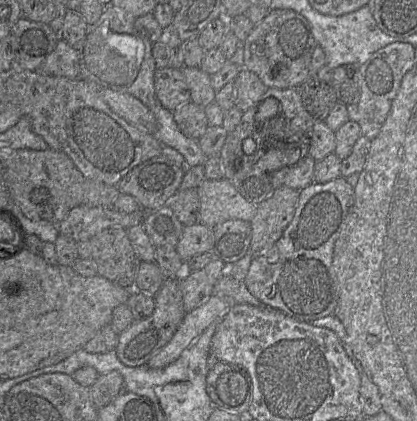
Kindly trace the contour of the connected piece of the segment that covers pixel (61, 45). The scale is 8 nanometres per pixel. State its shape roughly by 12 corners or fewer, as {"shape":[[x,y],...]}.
{"shape":[[60,38],[39,71],[80,78],[77,50]]}

